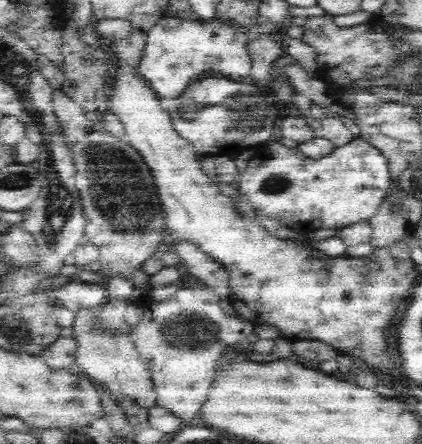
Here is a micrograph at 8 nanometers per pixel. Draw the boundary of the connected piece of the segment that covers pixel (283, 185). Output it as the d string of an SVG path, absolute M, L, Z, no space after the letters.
M315 137L297 148L288 148L280 141L274 140L255 145L253 149L255 156L240 174L238 190L243 197L242 200L236 201L247 214L261 211L289 229L299 229L302 232L315 228L337 230L370 221L378 212L382 197L389 187L390 177L386 159L376 148L359 138L338 147L326 138Z

